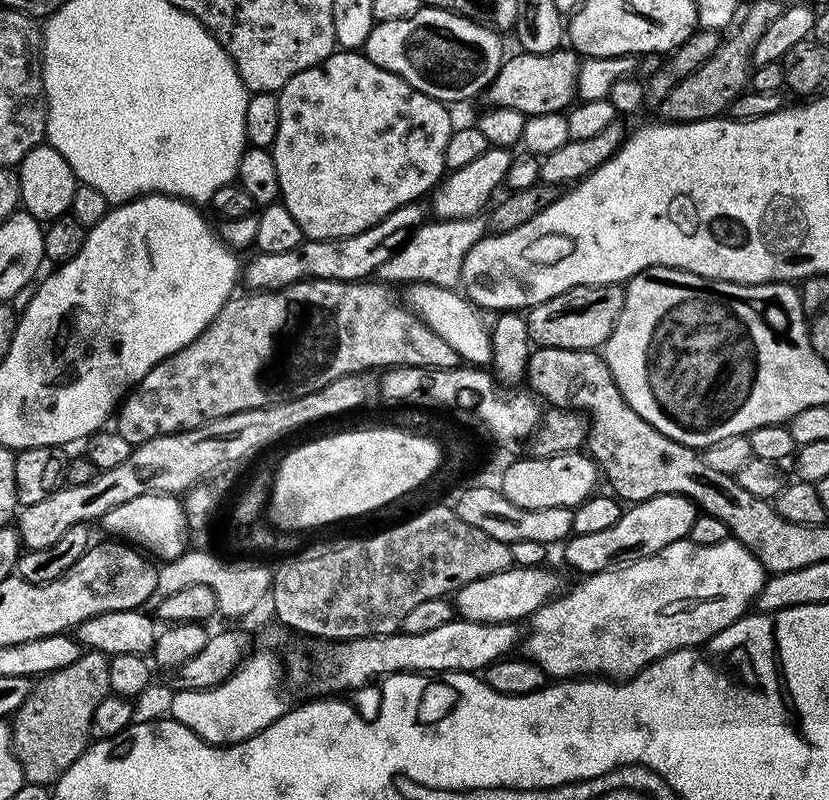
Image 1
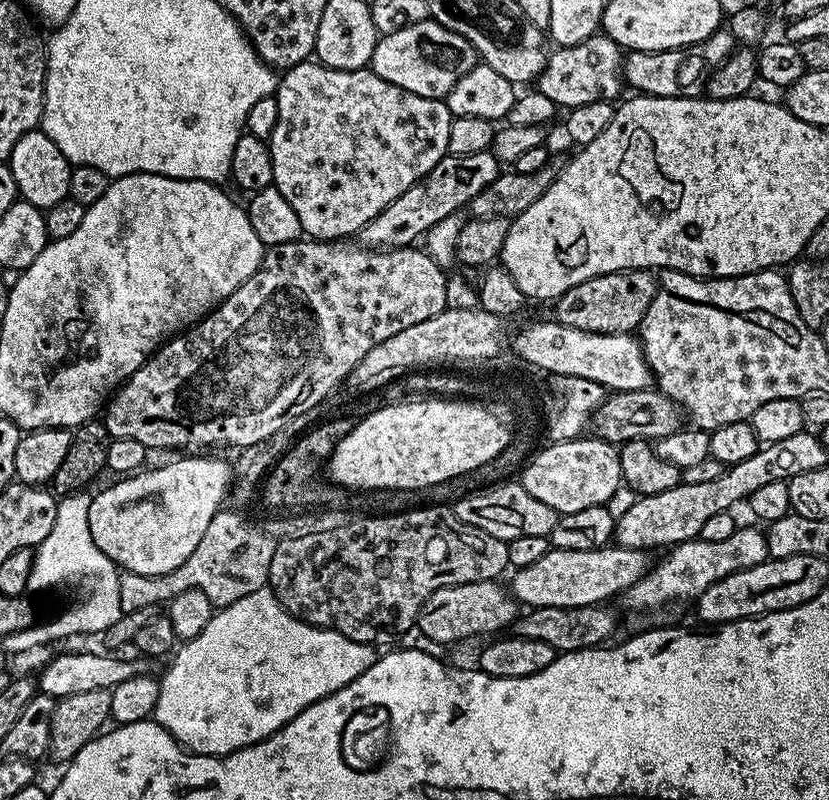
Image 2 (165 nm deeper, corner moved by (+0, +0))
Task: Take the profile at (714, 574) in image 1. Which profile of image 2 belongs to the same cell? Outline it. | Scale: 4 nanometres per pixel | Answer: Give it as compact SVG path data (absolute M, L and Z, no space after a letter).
M740 526L722 542L706 542L699 538L688 540L685 544L675 545L665 556L668 557L657 568L656 565L649 567L648 573L623 593L622 601L630 611L656 612L679 600L695 601L715 580L750 566L758 566L769 559L768 537L761 529L759 532L756 528Z

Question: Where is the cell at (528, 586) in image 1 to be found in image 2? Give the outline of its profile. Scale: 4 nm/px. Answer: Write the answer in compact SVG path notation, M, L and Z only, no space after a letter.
M605 546L594 550L558 550L549 547L538 562L525 568L515 569L511 573L512 584L510 591L521 605L533 608L573 608L574 606L590 606L611 601L611 596L619 597L627 592L634 582L641 580L650 567L649 553L642 548L622 548L619 546Z

